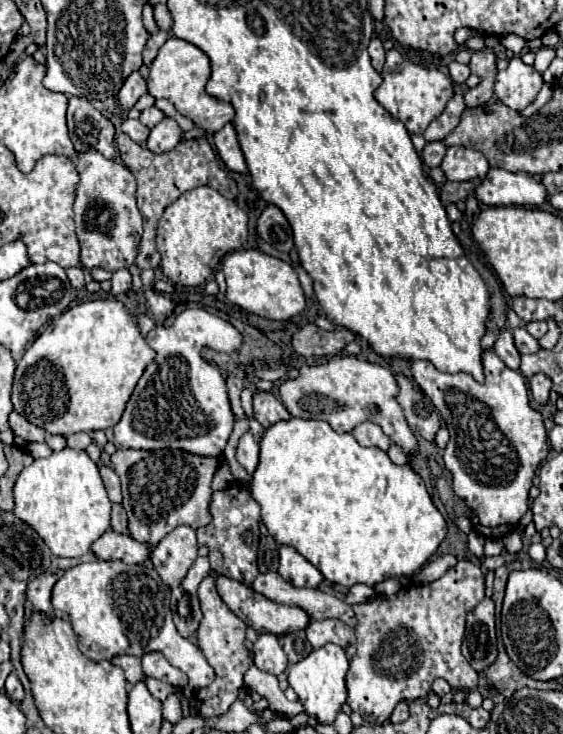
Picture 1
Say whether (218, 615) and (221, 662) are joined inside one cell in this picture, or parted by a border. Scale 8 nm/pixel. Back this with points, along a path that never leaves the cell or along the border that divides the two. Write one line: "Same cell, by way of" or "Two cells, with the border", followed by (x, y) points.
Same cell, by way of (215, 637)

